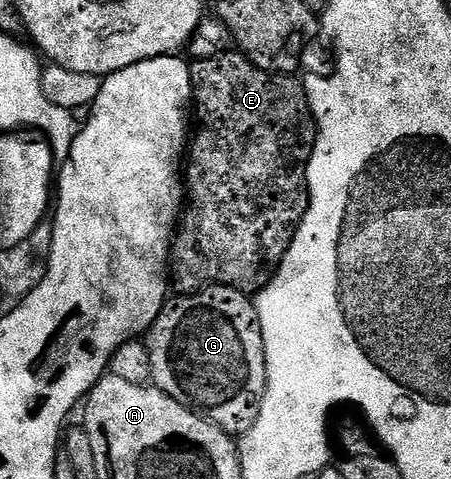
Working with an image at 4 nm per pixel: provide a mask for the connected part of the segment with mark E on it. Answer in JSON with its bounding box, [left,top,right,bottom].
[171,49,317,295]

